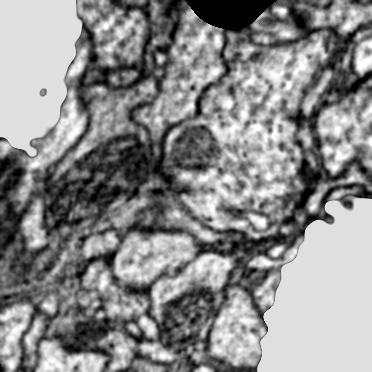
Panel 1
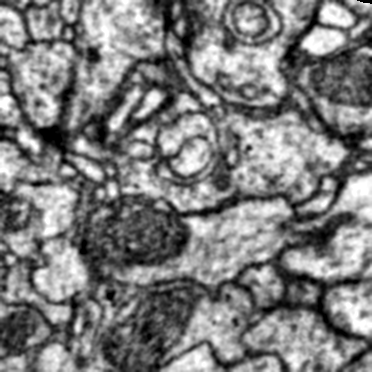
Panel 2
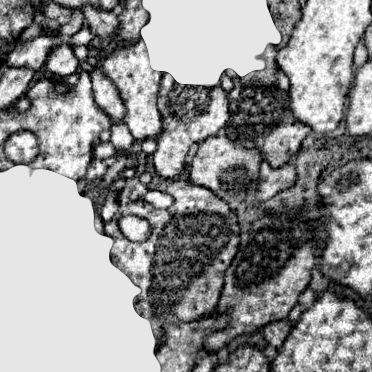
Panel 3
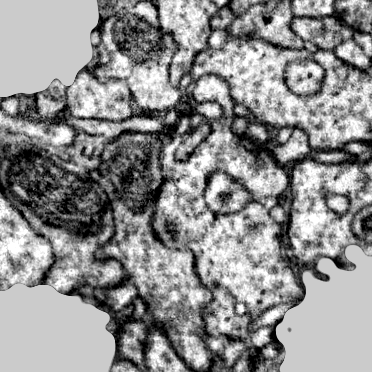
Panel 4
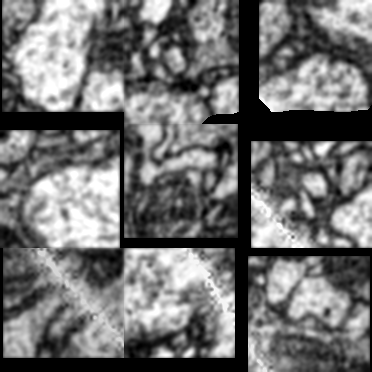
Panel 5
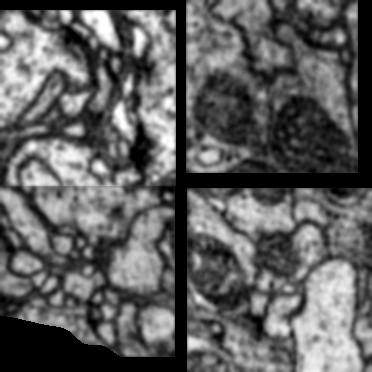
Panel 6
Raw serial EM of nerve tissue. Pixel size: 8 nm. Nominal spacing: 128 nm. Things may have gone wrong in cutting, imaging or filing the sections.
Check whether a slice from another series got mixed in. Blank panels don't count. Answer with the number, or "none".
none

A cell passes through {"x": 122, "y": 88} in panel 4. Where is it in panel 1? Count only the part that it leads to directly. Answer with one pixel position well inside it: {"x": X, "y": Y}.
{"x": 146, "y": 253}

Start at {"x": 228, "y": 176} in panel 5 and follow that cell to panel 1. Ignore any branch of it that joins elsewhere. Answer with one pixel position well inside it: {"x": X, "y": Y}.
{"x": 79, "y": 329}

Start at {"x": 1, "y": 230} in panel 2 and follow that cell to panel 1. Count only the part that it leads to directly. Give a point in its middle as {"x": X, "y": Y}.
{"x": 188, "y": 301}

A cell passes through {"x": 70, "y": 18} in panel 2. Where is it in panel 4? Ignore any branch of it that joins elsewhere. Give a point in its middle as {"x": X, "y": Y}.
{"x": 349, "y": 52}

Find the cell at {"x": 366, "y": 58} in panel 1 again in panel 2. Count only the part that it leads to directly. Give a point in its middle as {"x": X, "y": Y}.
{"x": 320, "y": 40}

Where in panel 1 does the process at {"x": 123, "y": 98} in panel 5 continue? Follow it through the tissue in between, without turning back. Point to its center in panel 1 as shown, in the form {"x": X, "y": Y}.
{"x": 3, "y": 339}

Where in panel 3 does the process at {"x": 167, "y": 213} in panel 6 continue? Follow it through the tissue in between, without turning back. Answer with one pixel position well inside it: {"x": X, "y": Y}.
{"x": 135, "y": 68}

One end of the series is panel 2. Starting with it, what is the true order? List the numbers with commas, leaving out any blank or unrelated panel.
2, 4, 1, 6, 3, 5

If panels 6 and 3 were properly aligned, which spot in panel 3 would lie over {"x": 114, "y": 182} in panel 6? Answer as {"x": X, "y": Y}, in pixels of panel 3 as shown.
{"x": 97, "y": 154}

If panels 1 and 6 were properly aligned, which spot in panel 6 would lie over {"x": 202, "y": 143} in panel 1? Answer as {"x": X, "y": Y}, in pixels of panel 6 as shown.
{"x": 222, "y": 107}

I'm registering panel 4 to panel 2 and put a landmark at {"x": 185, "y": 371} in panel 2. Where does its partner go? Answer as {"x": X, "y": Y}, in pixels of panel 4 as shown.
{"x": 14, "y": 227}

